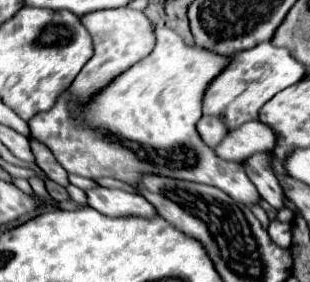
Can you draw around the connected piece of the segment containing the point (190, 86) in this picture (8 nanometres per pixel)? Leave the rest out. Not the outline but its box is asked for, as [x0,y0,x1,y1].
[27,27,261,205]

